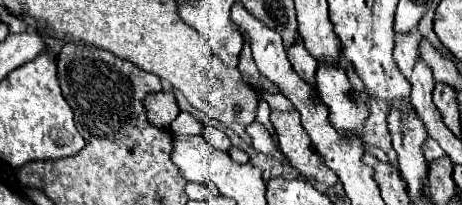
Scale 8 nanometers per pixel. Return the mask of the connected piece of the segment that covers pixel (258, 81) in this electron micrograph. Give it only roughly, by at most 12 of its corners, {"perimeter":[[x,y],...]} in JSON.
{"perimeter":[[245,42],[239,56],[243,82],[259,92],[279,94],[277,86],[263,78]]}

